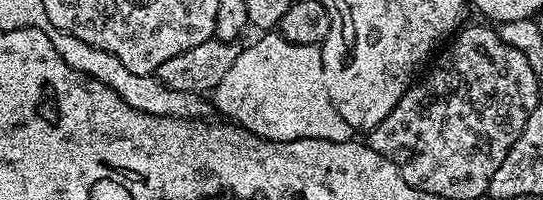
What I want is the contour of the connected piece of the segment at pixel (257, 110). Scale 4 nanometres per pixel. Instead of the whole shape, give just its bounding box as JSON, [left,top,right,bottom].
[211,33,354,143]

